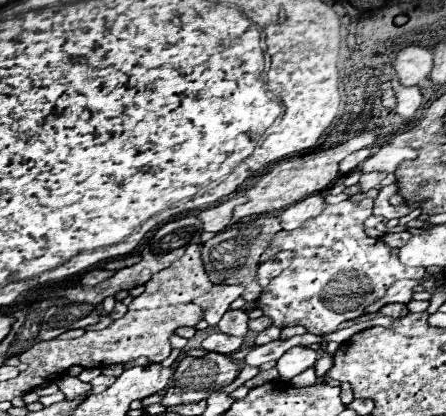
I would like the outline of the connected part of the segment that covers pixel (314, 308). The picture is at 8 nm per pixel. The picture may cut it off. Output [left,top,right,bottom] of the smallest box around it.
[257,199,425,335]

